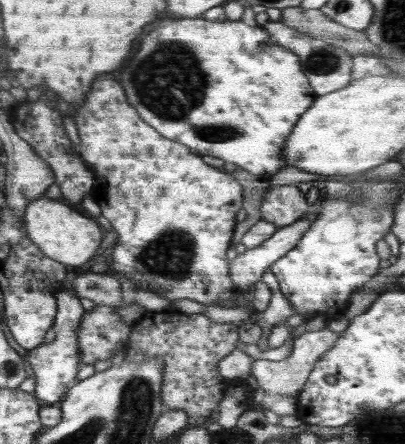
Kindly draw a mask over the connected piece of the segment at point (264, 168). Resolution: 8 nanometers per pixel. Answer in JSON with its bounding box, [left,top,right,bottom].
[121,17,318,178]

